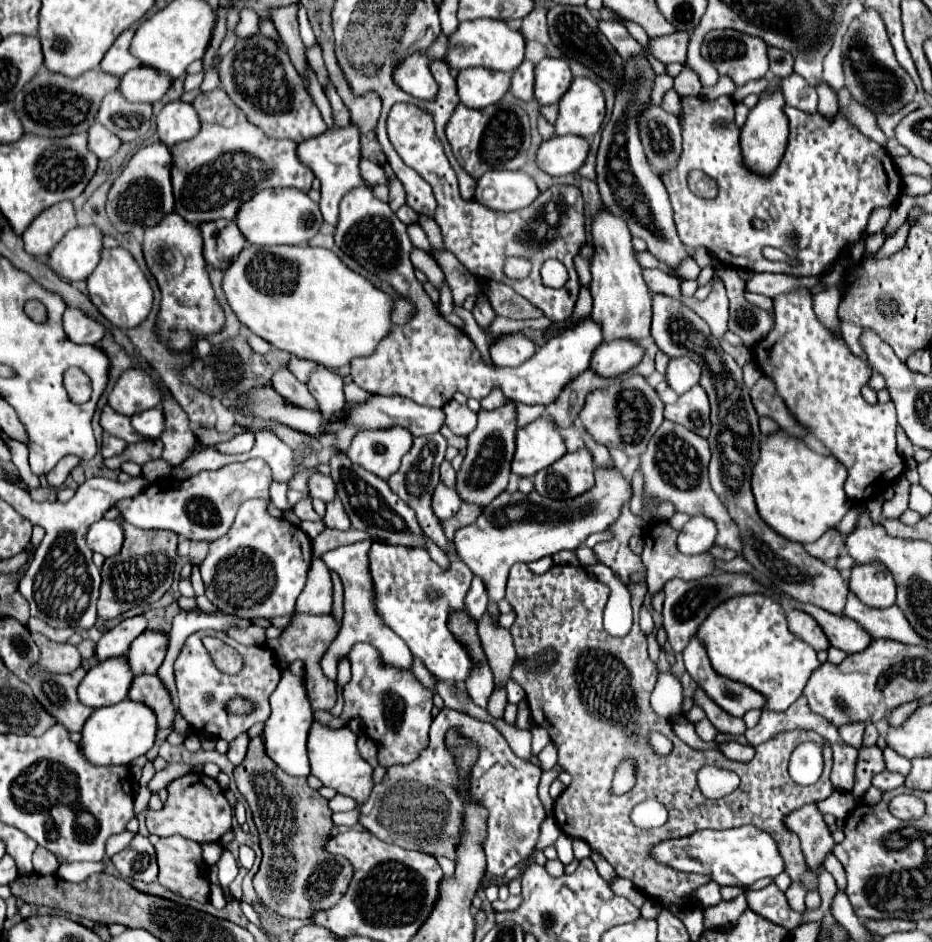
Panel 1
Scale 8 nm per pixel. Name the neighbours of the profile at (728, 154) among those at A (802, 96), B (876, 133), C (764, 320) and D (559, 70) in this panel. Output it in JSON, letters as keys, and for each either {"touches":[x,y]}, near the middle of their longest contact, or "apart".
{"A":{"touches":[799,109]},"B":{"touches":[860,130]},"C":{"touches":[727,265]},"D":"apart"}

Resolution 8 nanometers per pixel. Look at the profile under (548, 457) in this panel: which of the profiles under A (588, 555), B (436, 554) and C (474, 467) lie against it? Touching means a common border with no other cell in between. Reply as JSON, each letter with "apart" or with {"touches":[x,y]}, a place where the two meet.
{"A":"apart","B":"apart","C":{"touches":[514,450]}}

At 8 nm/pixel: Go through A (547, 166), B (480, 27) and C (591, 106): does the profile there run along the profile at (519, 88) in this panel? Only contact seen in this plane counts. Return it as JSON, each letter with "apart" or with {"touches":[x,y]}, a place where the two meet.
{"A":"apart","B":{"touches":[517,67]},"C":"apart"}

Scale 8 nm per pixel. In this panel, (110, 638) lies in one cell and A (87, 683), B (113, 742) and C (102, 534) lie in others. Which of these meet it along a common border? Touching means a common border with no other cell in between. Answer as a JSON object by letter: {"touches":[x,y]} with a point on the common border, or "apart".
{"A":{"touches":[110,658]},"B":"apart","C":"apart"}

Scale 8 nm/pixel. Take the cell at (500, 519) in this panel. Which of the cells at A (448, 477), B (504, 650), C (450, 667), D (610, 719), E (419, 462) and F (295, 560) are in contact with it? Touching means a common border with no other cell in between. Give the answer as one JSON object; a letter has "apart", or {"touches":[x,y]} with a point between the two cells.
{"A":"apart","B":{"touches":[491,619]},"C":{"touches":[466,565]},"D":{"touches":[508,574]},"E":{"touches":[455,548]},"F":"apart"}

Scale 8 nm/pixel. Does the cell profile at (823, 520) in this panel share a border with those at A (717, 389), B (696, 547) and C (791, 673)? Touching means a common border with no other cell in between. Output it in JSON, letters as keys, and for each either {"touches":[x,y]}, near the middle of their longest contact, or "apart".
{"A":{"touches":[756,504]},"B":"apart","C":"apart"}

